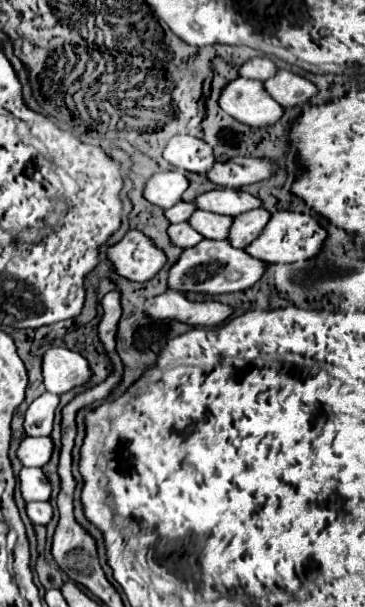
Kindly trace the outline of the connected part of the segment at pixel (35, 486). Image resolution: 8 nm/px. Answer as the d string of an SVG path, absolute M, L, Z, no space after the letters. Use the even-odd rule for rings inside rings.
M22 468L18 480L20 480L20 494L26 502L50 498L50 484L40 468Z

